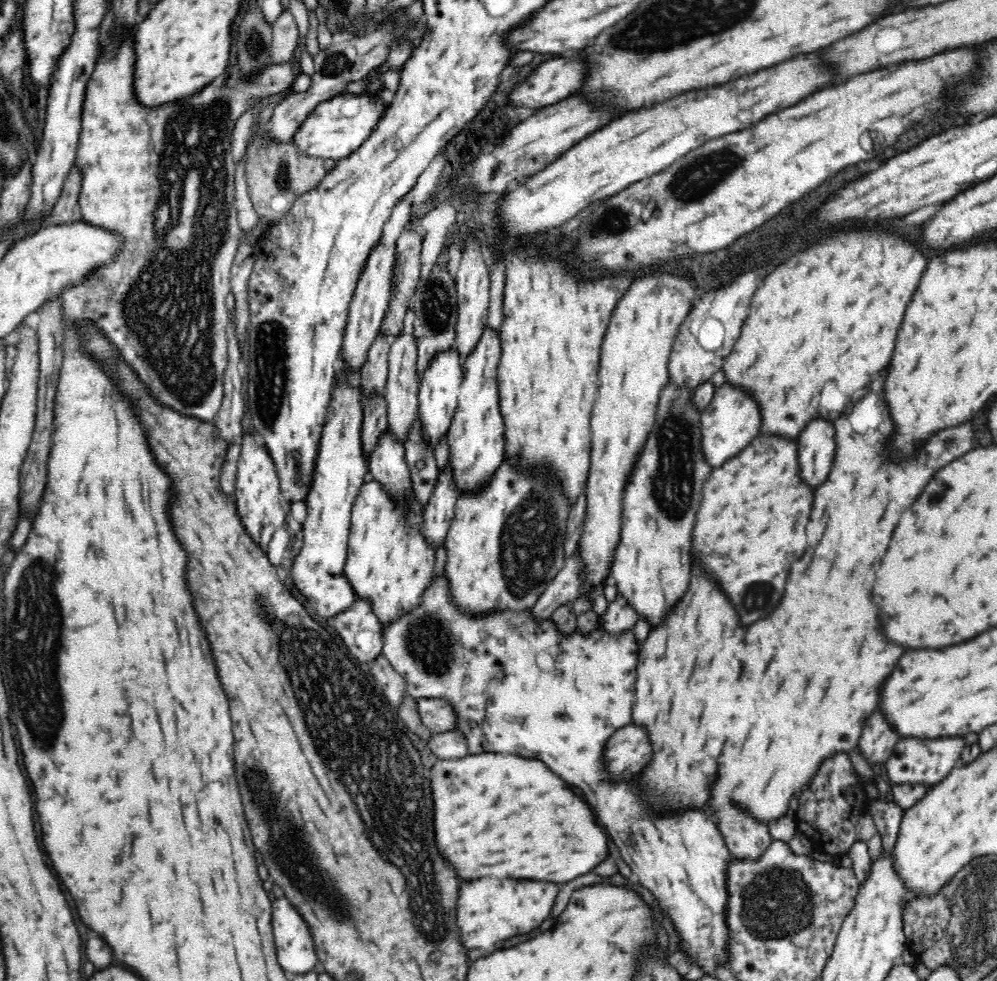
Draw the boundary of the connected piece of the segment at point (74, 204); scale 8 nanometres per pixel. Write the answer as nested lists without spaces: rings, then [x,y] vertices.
[[[74,164],[66,177],[62,192],[51,210],[53,224],[64,224],[76,222],[82,219],[81,208],[79,207],[79,194],[82,188],[82,171]]]

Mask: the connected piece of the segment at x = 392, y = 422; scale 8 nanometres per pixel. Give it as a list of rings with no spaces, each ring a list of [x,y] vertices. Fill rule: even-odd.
[[[409,329],[404,330],[404,333],[394,339],[389,350],[388,362],[389,371],[384,394],[388,423],[387,432],[396,438],[396,441],[403,447],[413,422],[418,419],[419,412],[420,381],[418,381],[416,369],[416,343],[414,343],[414,335]]]

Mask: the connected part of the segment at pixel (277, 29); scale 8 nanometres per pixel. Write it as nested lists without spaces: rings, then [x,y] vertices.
[[[285,8],[272,25],[274,62],[276,64],[288,62],[298,42],[298,25],[294,15]]]

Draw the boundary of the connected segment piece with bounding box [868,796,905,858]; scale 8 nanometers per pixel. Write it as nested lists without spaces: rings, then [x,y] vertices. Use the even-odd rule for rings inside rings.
[[[890,796],[884,801],[876,799],[868,809],[881,837],[882,856],[890,858],[905,810],[897,805]]]

